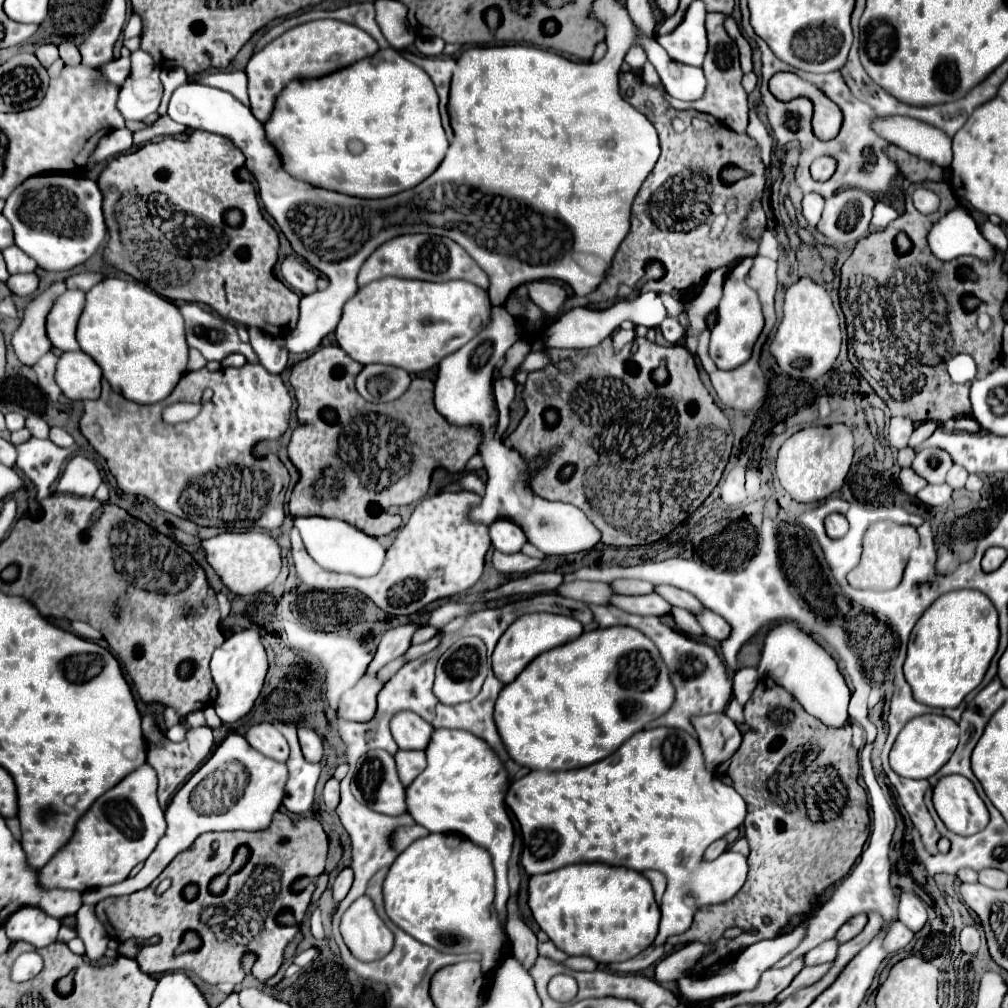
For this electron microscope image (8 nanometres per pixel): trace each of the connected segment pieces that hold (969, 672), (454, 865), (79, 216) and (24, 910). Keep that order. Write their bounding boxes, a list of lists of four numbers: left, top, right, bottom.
[[903,589,997,707],[383,833,507,971],[3,173,105,271],[4,907,61,947]]

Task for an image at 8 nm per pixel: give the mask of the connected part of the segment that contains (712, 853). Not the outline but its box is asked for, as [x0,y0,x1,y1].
[703,839,727,861]

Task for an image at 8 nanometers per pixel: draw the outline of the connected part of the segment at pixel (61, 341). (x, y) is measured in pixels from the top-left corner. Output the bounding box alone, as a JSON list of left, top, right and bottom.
[47,291,85,351]

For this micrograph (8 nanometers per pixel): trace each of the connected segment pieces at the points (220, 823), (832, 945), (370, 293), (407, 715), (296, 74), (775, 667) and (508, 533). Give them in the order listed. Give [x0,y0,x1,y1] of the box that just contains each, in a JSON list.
[[83,735,287,905],[805,939,839,965],[335,277,491,373],[389,711,433,749],[245,19,379,123],[757,623,851,727],[489,519,527,553]]

